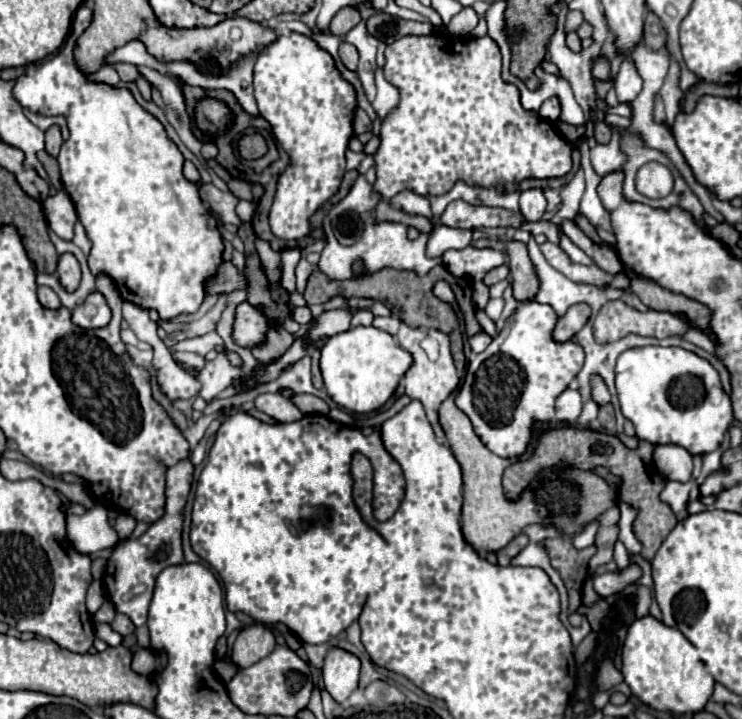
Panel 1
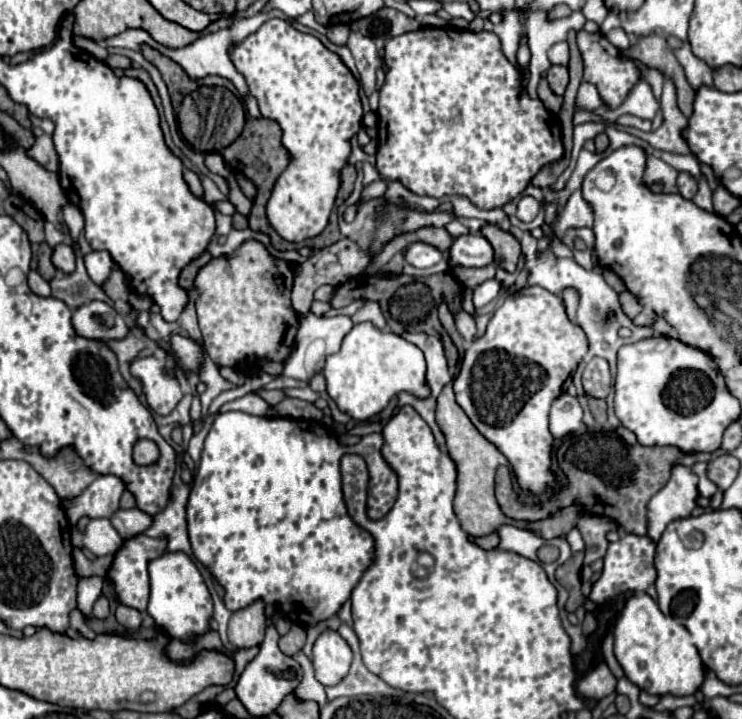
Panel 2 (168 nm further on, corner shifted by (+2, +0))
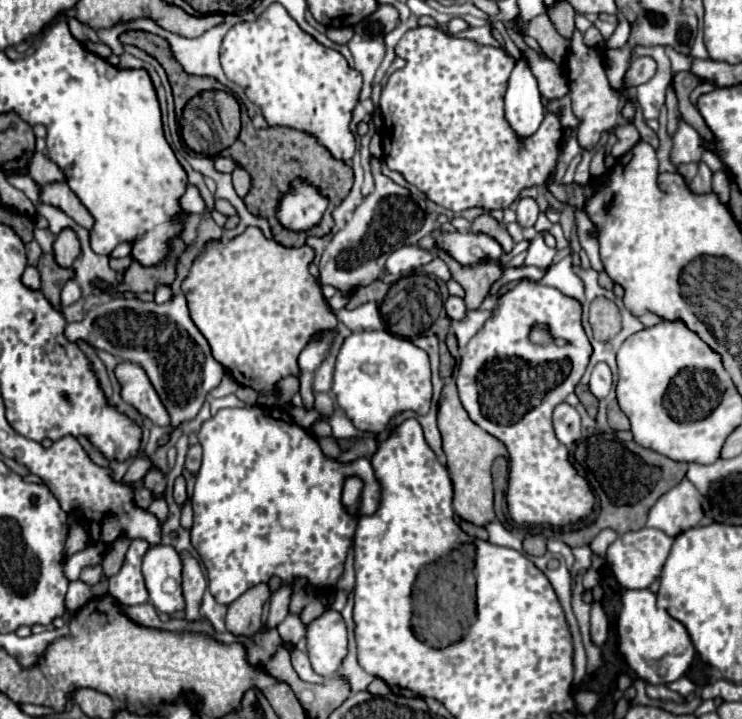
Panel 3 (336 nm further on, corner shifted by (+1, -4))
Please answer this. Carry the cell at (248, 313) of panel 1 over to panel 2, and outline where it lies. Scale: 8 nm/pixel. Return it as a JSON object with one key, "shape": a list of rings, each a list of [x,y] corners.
{"shape":[[[246,242],[240,246],[238,254],[232,258],[212,258],[196,276],[196,288],[200,298],[196,300],[198,322],[204,336],[204,348],[218,366],[232,366],[238,370],[248,368],[258,358],[284,362],[294,344],[294,334],[298,328],[298,316],[290,304],[290,286],[294,274],[286,268],[284,260],[276,260],[260,242]]]}

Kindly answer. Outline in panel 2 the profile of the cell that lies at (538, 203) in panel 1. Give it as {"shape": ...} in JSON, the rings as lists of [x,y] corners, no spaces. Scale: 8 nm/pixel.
{"shape":[[[522,196],[520,202],[518,202],[518,212],[516,212],[516,216],[518,216],[522,222],[532,222],[532,220],[536,218],[536,214],[540,212],[540,208],[542,208],[542,204],[540,204],[536,198],[532,198],[532,196]]]}

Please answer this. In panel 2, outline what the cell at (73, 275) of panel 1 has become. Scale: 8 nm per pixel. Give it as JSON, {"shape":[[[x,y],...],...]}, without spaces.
{"shape":[[[58,244],[52,254],[52,264],[64,274],[74,272],[74,250],[68,244]]]}

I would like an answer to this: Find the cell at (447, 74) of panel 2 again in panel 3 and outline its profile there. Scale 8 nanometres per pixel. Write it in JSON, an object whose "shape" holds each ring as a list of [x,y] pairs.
{"shape":[[[429,26],[409,30],[397,44],[397,54],[405,58],[407,64],[389,76],[379,100],[379,108],[383,108],[381,158],[391,170],[401,172],[405,180],[415,184],[431,202],[453,212],[473,206],[487,212],[497,208],[505,210],[523,188],[543,186],[549,180],[557,164],[563,130],[559,124],[551,124],[551,130],[539,130],[529,140],[519,142],[515,138],[515,132],[503,114],[507,80],[517,62],[513,56],[509,56],[503,48],[449,38],[443,30]]]}

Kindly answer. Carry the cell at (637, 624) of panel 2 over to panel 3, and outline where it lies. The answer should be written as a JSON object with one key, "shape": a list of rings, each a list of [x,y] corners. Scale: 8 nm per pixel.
{"shape":[[[649,588],[625,590],[621,596],[621,606],[623,608],[617,622],[619,650],[627,664],[637,672],[639,678],[651,684],[669,684],[681,678],[695,656],[687,628],[673,620],[665,610],[657,608],[657,596]]]}

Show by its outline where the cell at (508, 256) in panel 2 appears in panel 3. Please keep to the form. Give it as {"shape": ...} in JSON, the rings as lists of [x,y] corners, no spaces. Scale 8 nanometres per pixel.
{"shape":[[[481,214],[481,216],[477,216],[477,218],[473,220],[473,224],[471,224],[471,230],[477,230],[477,232],[483,232],[483,234],[493,236],[493,238],[503,246],[505,252],[509,252],[509,250],[513,248],[513,240],[511,240],[509,232],[507,232],[505,226],[499,224],[491,214]]]}

